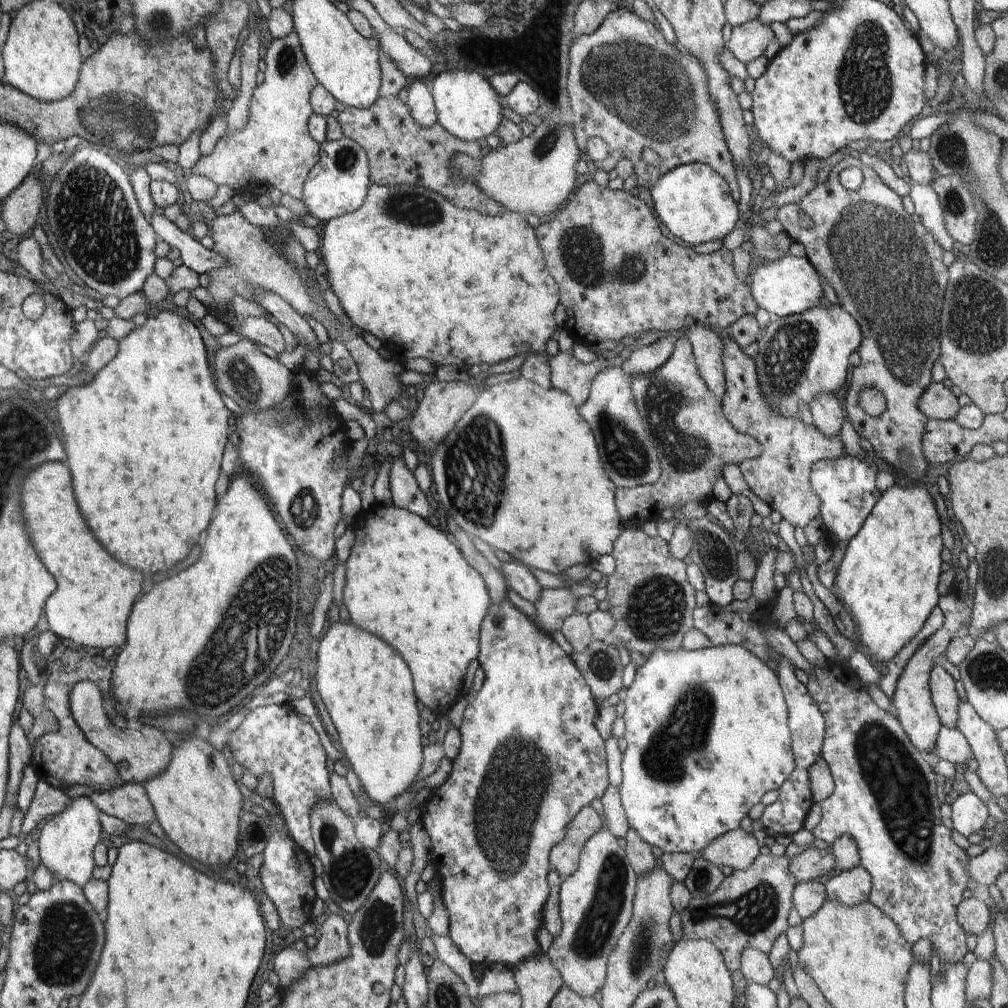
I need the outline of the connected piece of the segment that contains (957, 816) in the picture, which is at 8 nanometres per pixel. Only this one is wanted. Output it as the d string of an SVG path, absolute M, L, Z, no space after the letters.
M973 793L958 796L951 808L954 830L966 838L981 830L989 817L987 805Z

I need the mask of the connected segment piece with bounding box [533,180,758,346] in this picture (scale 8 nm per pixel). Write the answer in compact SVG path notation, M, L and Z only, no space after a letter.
M590 180L578 186L571 193L563 206L556 211L556 216L550 222L542 223L540 226L533 228L537 238L538 245L542 250L544 262L546 262L546 270L552 274L552 278L556 282L559 289L560 305L564 306L566 312L566 322L563 327L570 334L572 342L578 342L582 345L599 344L603 340L611 340L614 342L622 342L626 336L642 336L645 333L654 332L674 332L682 329L685 325L685 318L692 317L694 322L707 326L715 326L716 328L728 328L740 319L742 316L755 316L757 305L752 298L750 286L747 281L740 280L733 267L733 254L725 246L720 250L711 254L699 254L695 252L689 245L685 245L678 240L670 240L664 238L660 228L658 228L659 220L654 218L650 208L640 198L632 196L628 191L611 190L608 187L600 186L594 180Z

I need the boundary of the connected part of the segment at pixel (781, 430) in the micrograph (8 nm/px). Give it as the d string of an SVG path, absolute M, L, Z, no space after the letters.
M733 339L729 342L727 340L723 340L722 342L722 364L724 366L726 392L720 398L720 405L726 416L726 420L741 434L754 438L762 448L760 456L742 460L738 464L742 476L748 488L756 496L764 500L772 511L779 512L782 515L782 519L790 522L794 527L803 529L820 514L820 498L818 498L816 492L810 486L812 466L820 460L836 460L836 458L840 458L844 452L842 438L840 438L840 434L836 434L836 436L824 436L814 424L808 425L800 420L800 415L782 416L782 414L776 414L772 410L772 404L768 404L766 398L760 392L755 359L748 356Z

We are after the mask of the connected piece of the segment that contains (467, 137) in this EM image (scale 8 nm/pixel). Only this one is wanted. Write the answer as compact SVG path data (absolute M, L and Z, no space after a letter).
M462 69L442 72L432 80L429 88L437 111L437 122L450 134L467 142L486 139L496 134L504 119L499 103L500 94L478 72Z

